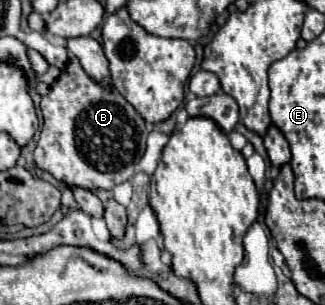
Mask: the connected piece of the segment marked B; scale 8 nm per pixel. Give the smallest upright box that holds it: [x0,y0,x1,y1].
[34,55,146,191]

